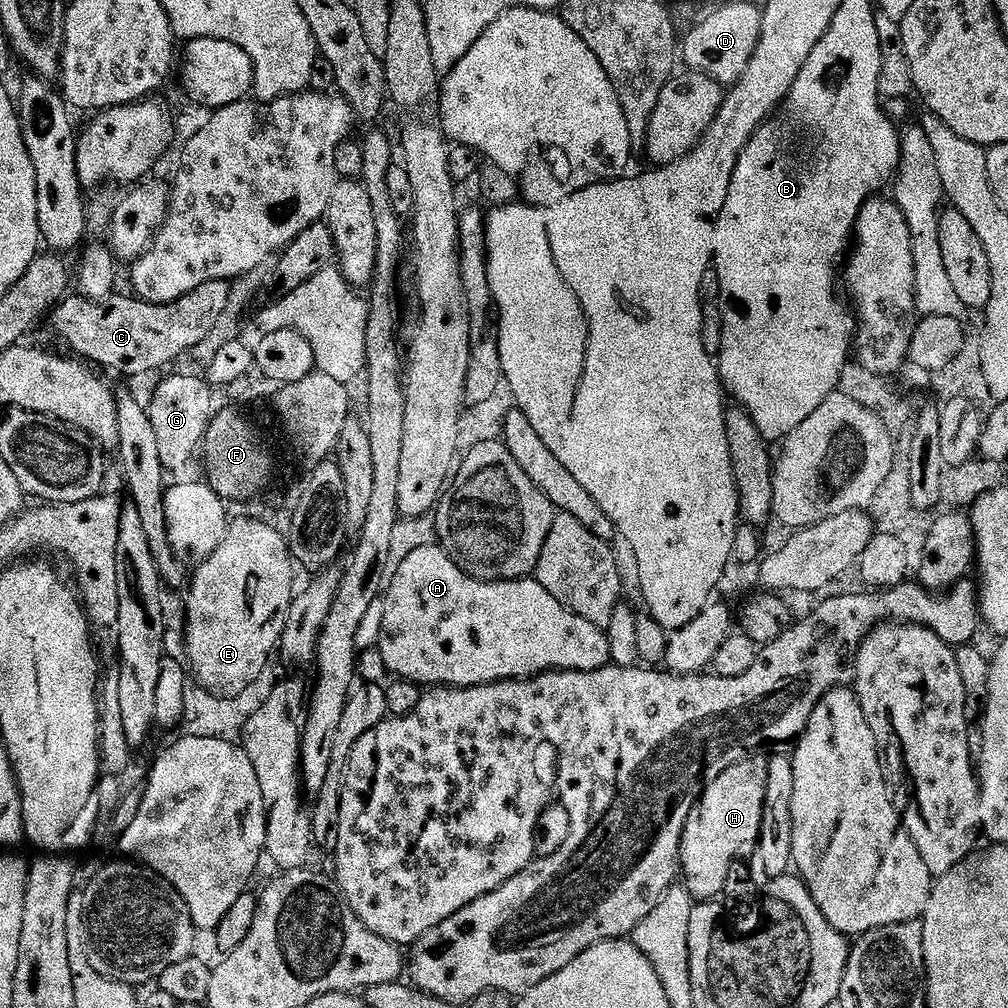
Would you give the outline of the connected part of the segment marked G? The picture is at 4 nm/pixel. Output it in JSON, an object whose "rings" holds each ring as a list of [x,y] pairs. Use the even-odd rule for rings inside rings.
{"rings":[[[168,376],[152,392],[152,401],[147,401],[146,411],[150,418],[150,426],[154,426],[154,435],[158,441],[158,454],[162,458],[165,469],[172,470],[175,464],[184,464],[192,455],[201,451],[208,423],[214,415],[212,408],[214,388],[208,381],[199,376]]]}

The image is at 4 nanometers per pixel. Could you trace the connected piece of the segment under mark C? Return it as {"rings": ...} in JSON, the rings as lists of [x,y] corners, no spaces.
{"rings":[[[215,280],[198,286],[198,290],[190,290],[182,298],[169,304],[147,304],[135,295],[120,296],[113,294],[106,300],[87,300],[79,294],[69,294],[52,309],[52,332],[81,361],[89,365],[101,364],[112,372],[121,372],[124,376],[144,376],[147,372],[156,372],[167,364],[175,362],[179,356],[191,353],[199,346],[223,316],[227,306],[229,281]]]}

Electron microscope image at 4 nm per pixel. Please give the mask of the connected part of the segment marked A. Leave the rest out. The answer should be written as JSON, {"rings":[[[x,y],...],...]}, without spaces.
{"rings":[[[439,543],[431,544],[430,546],[422,546],[422,550],[414,550],[414,554],[409,554],[409,556],[406,557],[406,562],[402,562],[402,566],[398,566],[398,574],[394,574],[394,578],[387,581],[386,595],[383,597],[382,602],[386,606],[386,618],[382,618],[382,634],[380,635],[380,642],[378,645],[380,660],[393,672],[391,674],[393,677],[407,680],[410,684],[443,686],[445,688],[481,688],[484,684],[498,684],[501,680],[526,680],[533,676],[542,676],[546,672],[593,672],[599,668],[609,667],[610,664],[610,642],[608,641],[607,631],[596,626],[594,622],[588,622],[586,618],[579,617],[578,614],[564,606],[562,602],[558,602],[553,594],[550,594],[549,590],[544,589],[535,578],[525,578],[523,580],[475,580],[472,576],[467,576],[466,573],[444,553],[444,549],[440,547]]]}

